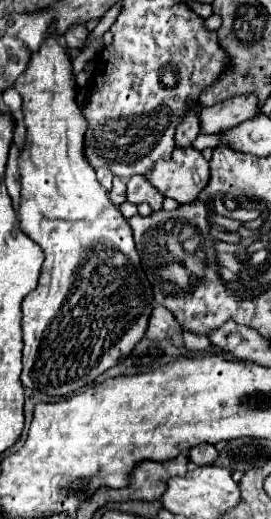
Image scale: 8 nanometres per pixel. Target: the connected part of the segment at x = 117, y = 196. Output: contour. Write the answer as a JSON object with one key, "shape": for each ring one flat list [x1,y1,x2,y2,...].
{"shape":[[113,178,113,188,111,188,111,192,109,192,109,198,111,198,111,202,115,204,115,206,119,206,119,204,123,204,127,198,125,198,125,190,127,190,127,186,125,186,125,182,121,180,121,178]]}

